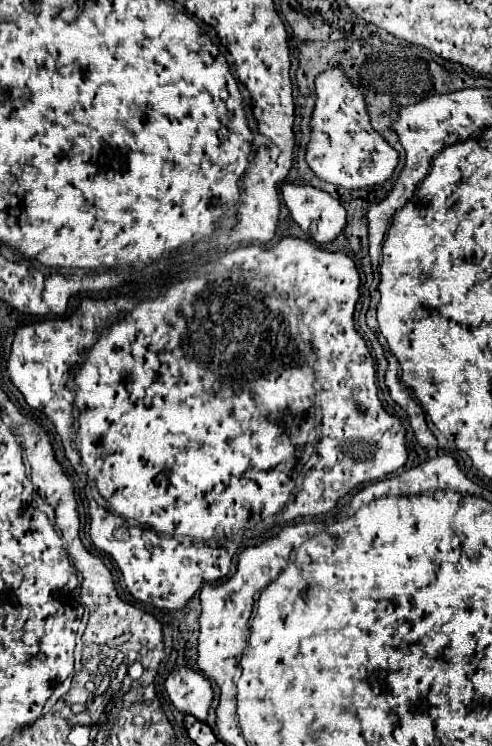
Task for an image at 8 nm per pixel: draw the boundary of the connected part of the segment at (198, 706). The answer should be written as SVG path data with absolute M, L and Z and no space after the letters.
M175 667L165 681L165 689L173 705L183 715L193 715L197 721L207 721L213 703L213 689L203 675L187 667Z

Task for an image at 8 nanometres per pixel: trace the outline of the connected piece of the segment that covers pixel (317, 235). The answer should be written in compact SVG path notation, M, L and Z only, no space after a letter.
M283 185L283 201L291 211L291 217L299 227L309 233L309 225L315 223L315 231L311 231L311 239L319 245L325 245L337 239L345 225L345 209L343 205L333 199L329 193L309 187L309 185Z

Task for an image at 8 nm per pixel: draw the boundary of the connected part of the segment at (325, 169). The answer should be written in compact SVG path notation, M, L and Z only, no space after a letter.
M329 65L315 79L317 103L311 119L311 141L307 145L307 163L313 173L345 189L381 187L391 179L397 167L397 151L371 127L367 101L339 65Z

